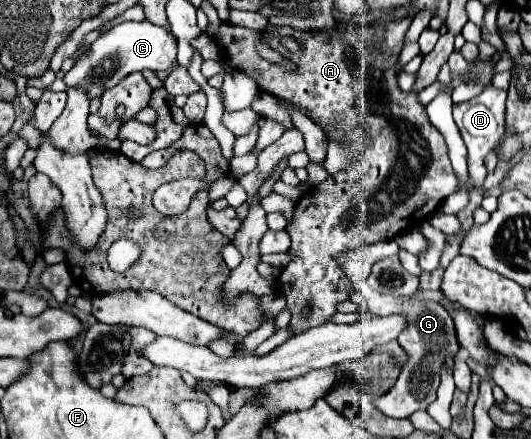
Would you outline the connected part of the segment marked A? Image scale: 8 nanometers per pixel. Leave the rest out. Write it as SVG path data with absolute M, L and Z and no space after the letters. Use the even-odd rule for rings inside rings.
M406 18L388 26L378 24L378 28L374 24L374 30L338 22L332 32L302 34L290 30L280 36L276 36L276 32L266 34L264 38L270 48L298 66L294 74L264 62L254 52L254 40L260 38L258 32L238 26L224 26L224 30L220 26L216 32L218 48L238 72L250 76L272 96L308 108L314 122L318 122L328 136L342 138L344 130L354 126L354 120L358 118L366 122L372 134L372 146L364 152L360 162L346 172L326 178L316 188L312 186L308 194L296 202L294 220L286 228L292 238L292 262L278 278L286 296L286 308L292 310L290 326L294 328L294 334L302 332L304 326L328 322L328 318L336 314L336 304L348 300L352 294L354 286L338 268L334 260L336 254L390 240L404 230L418 226L458 188L458 178L452 172L442 134L430 124L426 108L416 100L416 94L404 94L396 84L400 72L396 62L410 22L412 20ZM282 38L300 42L302 52L296 54L284 48L280 42ZM306 304L312 308L308 316L304 316Z

